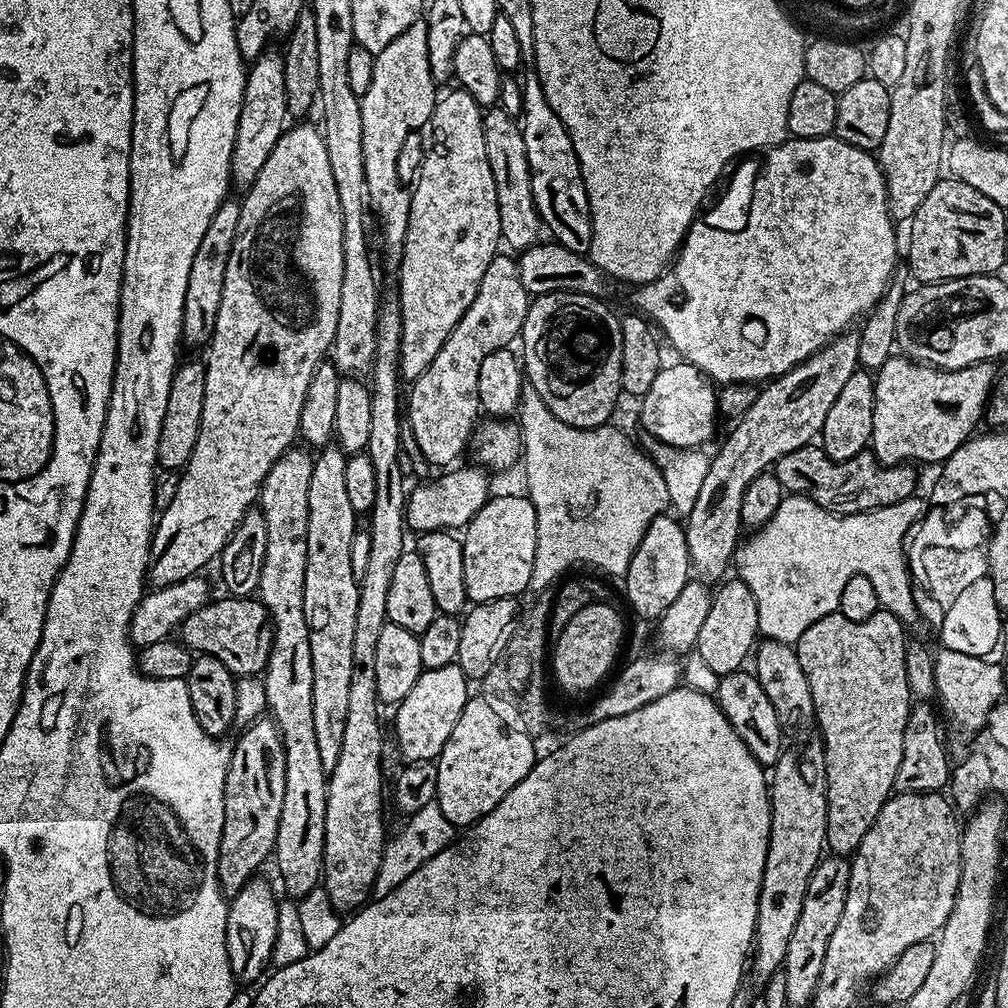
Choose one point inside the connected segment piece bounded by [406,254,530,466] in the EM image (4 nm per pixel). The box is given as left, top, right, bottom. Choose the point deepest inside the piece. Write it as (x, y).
(442, 408)

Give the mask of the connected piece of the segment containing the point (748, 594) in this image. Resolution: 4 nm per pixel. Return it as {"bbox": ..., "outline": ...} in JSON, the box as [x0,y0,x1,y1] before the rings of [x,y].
{"bbox":[694,578,759,677],"outline":[[[733,578],[713,593],[710,613],[706,614],[694,650],[721,677],[739,671],[745,665],[759,639],[759,629],[758,608],[753,592],[744,580]]]}

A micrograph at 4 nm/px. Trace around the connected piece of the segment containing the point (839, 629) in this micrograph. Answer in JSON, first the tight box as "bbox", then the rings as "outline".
{"bbox":[794,610,914,858],"outline":[[[839,610],[826,618],[818,618],[804,631],[794,645],[802,674],[810,682],[814,698],[815,723],[824,742],[826,782],[828,783],[828,825],[826,848],[833,856],[848,858],[860,847],[866,830],[878,818],[882,806],[893,795],[898,766],[902,762],[902,736],[906,734],[906,718],[914,697],[906,682],[906,625],[894,614],[875,612],[866,622],[850,622]]]}

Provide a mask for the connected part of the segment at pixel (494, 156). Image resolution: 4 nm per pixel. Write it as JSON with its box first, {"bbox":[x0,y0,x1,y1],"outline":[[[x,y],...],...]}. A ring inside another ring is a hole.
{"bbox":[482,106,542,250],"outline":[[[499,106],[483,113],[482,138],[486,138],[486,158],[490,158],[490,174],[494,174],[494,190],[498,190],[498,222],[505,245],[523,250],[532,248],[541,239],[542,221],[532,193],[530,160],[526,158],[524,132],[517,117],[508,116]]]}

